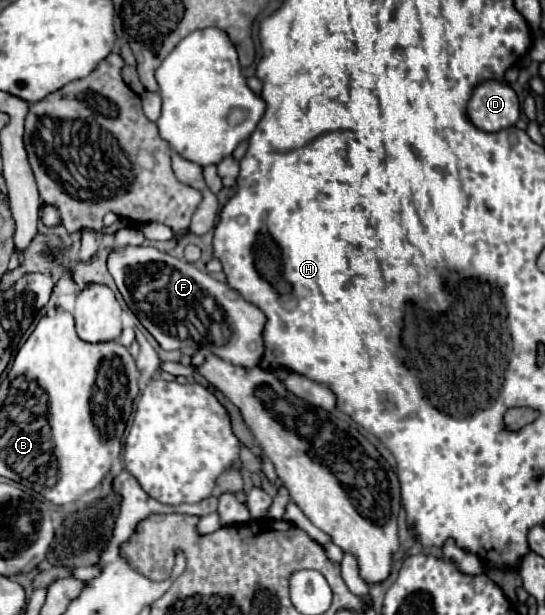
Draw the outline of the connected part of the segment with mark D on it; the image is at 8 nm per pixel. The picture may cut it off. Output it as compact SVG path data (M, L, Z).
M488 80L476 86L468 102L470 122L484 132L500 132L510 128L520 118L520 102L516 92L496 80Z

